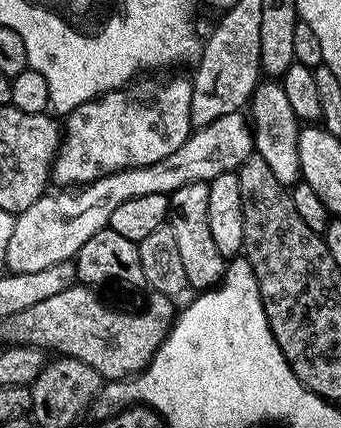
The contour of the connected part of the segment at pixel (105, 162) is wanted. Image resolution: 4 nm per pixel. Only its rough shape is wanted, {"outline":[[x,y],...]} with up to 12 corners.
{"outline":[[139,77],[66,112],[60,188],[190,137],[191,79]]}

